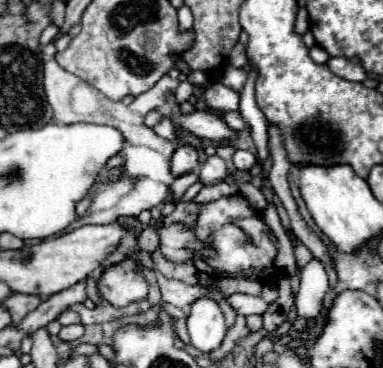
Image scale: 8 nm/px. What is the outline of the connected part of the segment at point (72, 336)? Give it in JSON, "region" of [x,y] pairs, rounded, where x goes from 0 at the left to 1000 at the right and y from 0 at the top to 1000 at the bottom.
{"region":[[[178,883],[178,889],[162,889],[157,921],[172,932],[188,932],[188,927],[209,921],[214,905],[219,905],[219,883]]]}

